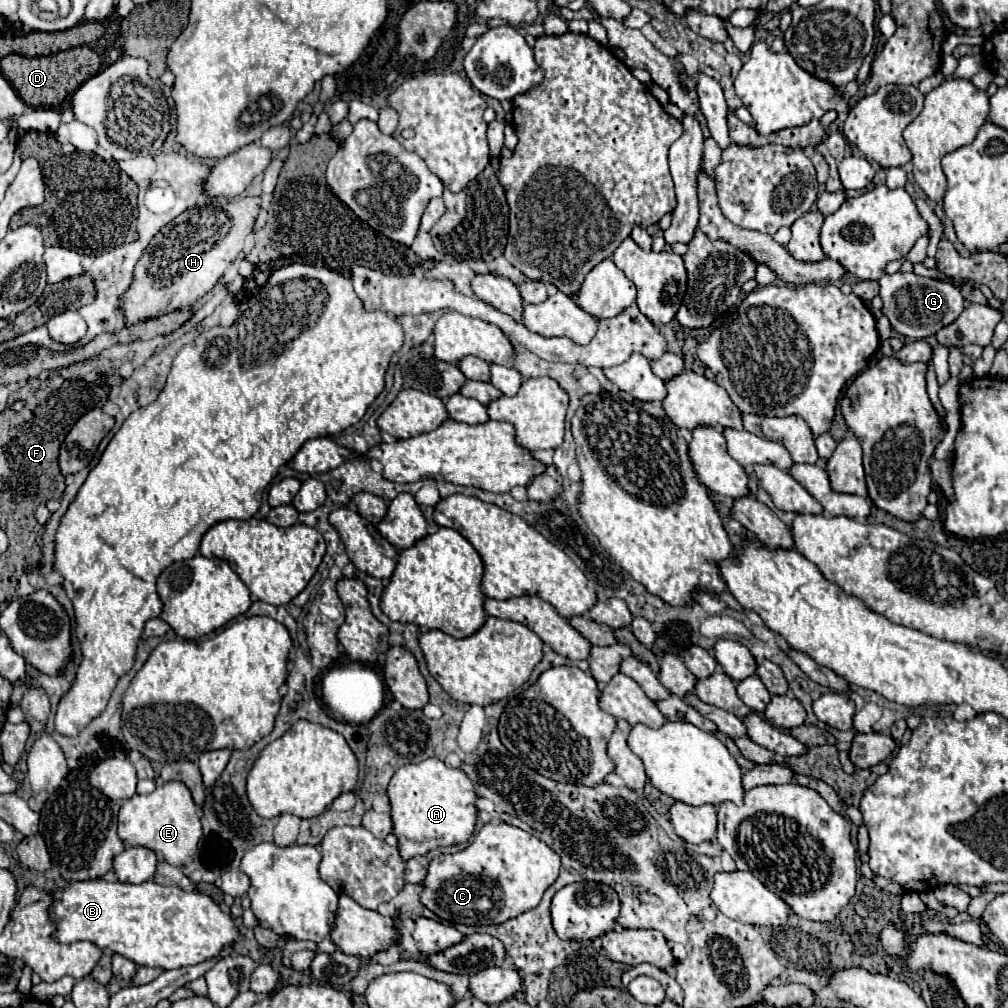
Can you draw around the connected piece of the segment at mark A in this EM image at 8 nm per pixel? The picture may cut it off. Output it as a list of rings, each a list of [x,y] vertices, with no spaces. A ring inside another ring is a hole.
[[[431,757],[421,763],[403,765],[395,771],[389,789],[393,833],[399,839],[399,851],[403,861],[415,855],[425,855],[439,845],[459,845],[469,841],[477,823],[477,793],[461,769],[447,767],[441,759]]]

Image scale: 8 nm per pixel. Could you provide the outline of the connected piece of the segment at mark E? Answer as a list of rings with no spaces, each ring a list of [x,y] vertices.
[[[167,781],[149,795],[135,795],[127,799],[119,811],[119,837],[123,843],[129,847],[149,847],[171,865],[187,865],[197,851],[201,835],[203,827],[197,805],[181,781]]]

